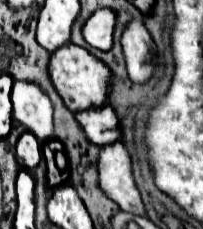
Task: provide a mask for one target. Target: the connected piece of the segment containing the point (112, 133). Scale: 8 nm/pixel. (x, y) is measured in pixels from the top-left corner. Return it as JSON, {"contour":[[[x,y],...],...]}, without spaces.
{"contour":[[[104,105],[102,109],[88,109],[76,113],[76,117],[86,137],[90,137],[90,141],[94,141],[96,145],[110,145],[114,141],[122,141],[120,121],[110,105]]]}

